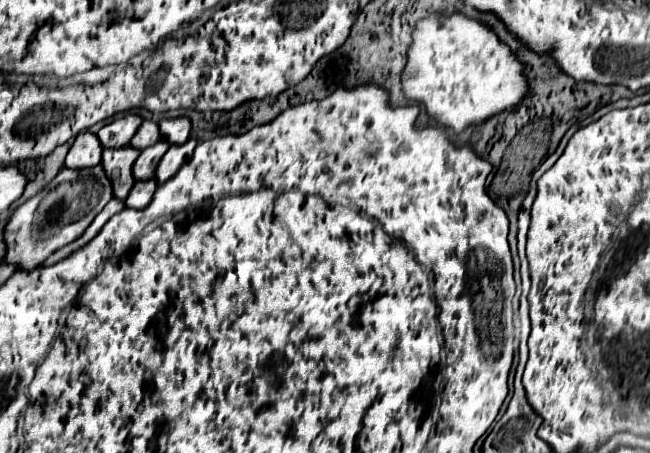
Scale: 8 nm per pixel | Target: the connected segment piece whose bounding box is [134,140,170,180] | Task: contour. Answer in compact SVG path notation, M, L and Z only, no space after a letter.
M160 140L156 142L154 146L148 146L140 152L138 160L134 162L134 178L136 180L148 180L148 178L154 178L154 172L156 172L156 166L160 162L160 158L164 156L164 152L168 150L168 142Z

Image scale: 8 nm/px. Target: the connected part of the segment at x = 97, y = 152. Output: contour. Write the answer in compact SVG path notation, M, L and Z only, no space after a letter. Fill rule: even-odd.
M82 132L76 136L74 144L70 146L70 152L66 156L68 168L90 168L96 166L102 160L102 146L96 134Z

